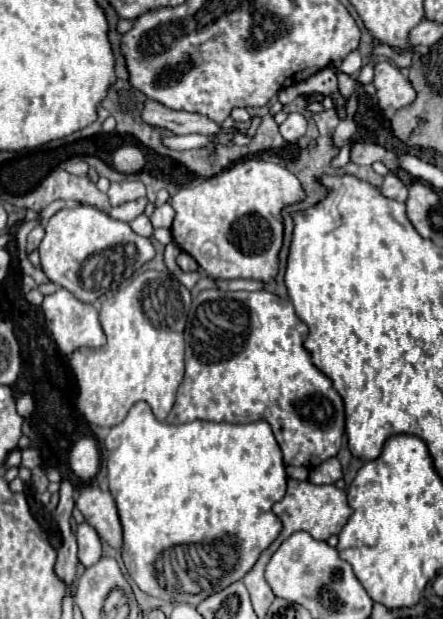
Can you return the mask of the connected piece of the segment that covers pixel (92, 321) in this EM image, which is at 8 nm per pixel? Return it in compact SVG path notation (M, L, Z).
M58 288L54 294L44 296L42 310L46 316L46 330L50 332L50 336L54 338L54 342L62 354L72 354L76 348L82 348L82 346L102 348L106 344L106 336L102 332L96 308L92 304L84 304L84 302L76 300L68 290Z

